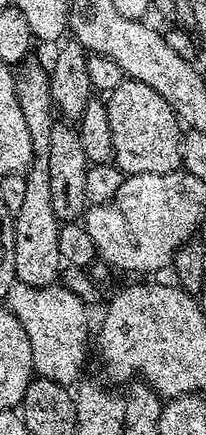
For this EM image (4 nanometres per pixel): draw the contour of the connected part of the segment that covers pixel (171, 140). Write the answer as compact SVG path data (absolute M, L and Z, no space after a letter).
M126 77L118 89L107 92L106 102L110 117L110 138L114 140L112 157L115 166L125 176L166 174L181 166L182 130L178 116L159 93L150 89L150 85L142 85L142 81Z

